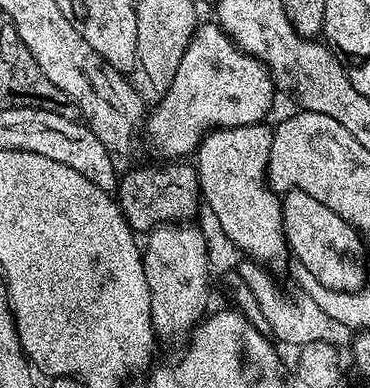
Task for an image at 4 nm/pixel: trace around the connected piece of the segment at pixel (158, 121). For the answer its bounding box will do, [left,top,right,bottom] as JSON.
[143,23,275,158]

